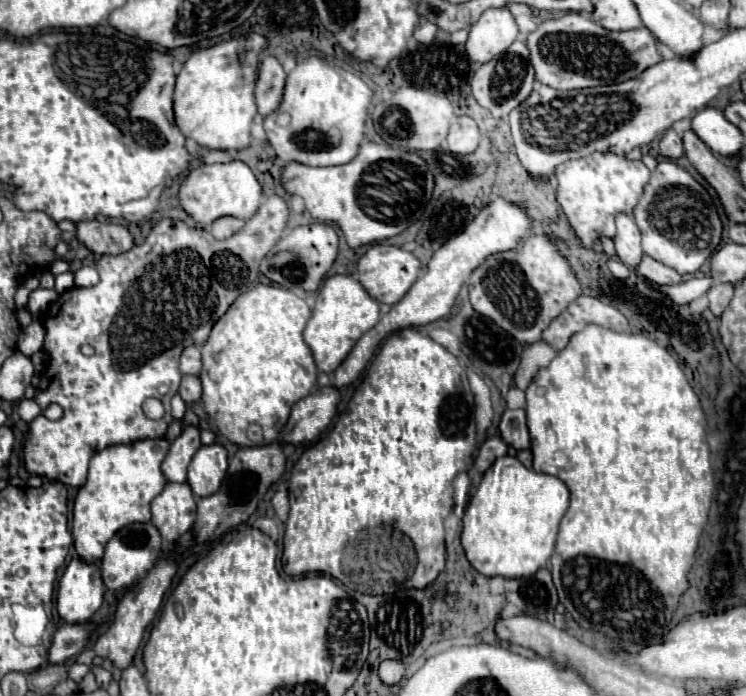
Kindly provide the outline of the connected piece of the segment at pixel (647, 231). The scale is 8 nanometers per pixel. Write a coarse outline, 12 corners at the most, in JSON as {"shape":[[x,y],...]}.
{"shape":[[658,162],[634,210],[644,254],[698,272],[720,244],[710,194]]}

